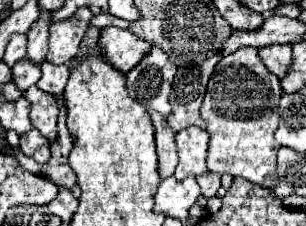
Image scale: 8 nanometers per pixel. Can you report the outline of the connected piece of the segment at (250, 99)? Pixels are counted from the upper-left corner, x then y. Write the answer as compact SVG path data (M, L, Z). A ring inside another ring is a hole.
M241 47L239 51L225 55L217 67L213 77L209 79L207 85L207 93L201 105L201 117L207 123L207 133L211 135L209 139L209 151L207 151L207 167L213 173L229 173L229 175L239 175L243 179L247 179L249 183L255 183L259 187L265 189L275 189L275 183L279 183L277 177L277 151L279 151L279 143L275 143L275 129L279 123L279 99L281 99L281 83L275 75L271 75L267 71L267 67L263 65L263 61L259 59L259 49L257 47ZM241 83L257 83L255 89L245 89L245 85Z

